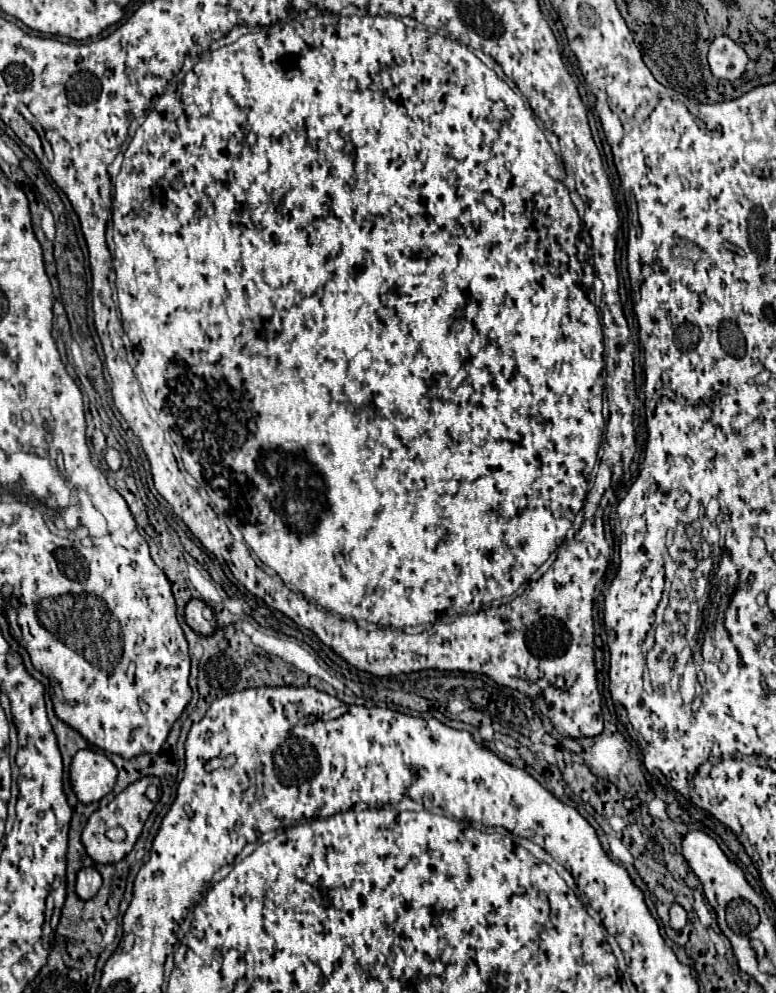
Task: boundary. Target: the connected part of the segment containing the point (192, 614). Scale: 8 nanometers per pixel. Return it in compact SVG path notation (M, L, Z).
M191 599L187 605L185 605L185 623L199 635L209 635L215 631L215 619L207 621L203 615L201 615L201 609L203 609L203 601L201 599Z

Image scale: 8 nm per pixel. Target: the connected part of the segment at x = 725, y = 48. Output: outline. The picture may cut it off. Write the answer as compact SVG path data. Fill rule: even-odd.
M717 37L709 49L709 67L715 77L735 81L739 79L749 65L749 55L729 37Z

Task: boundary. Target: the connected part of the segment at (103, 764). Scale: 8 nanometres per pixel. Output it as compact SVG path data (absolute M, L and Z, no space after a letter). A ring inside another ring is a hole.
M81 749L71 763L71 783L81 803L103 799L113 791L117 779L117 767L105 753Z

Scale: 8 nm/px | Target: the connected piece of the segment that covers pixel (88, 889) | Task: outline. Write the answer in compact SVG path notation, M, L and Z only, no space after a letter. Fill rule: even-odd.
M85 867L77 873L77 895L81 899L91 899L101 887L101 873L95 867Z

